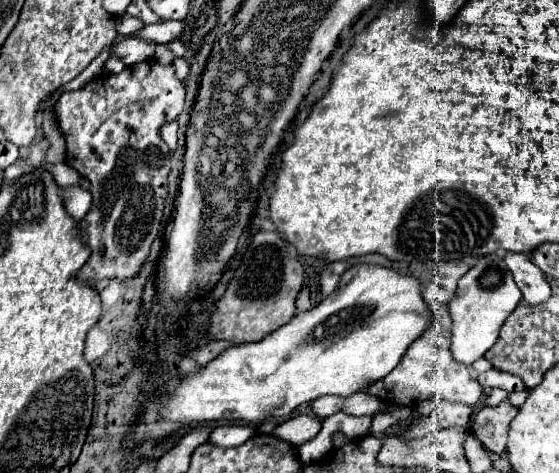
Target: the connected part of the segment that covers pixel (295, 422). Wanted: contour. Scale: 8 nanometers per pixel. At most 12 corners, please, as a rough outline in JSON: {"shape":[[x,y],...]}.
{"shape":[[297,415],[273,429],[277,439],[297,445],[321,431],[319,417]]}

